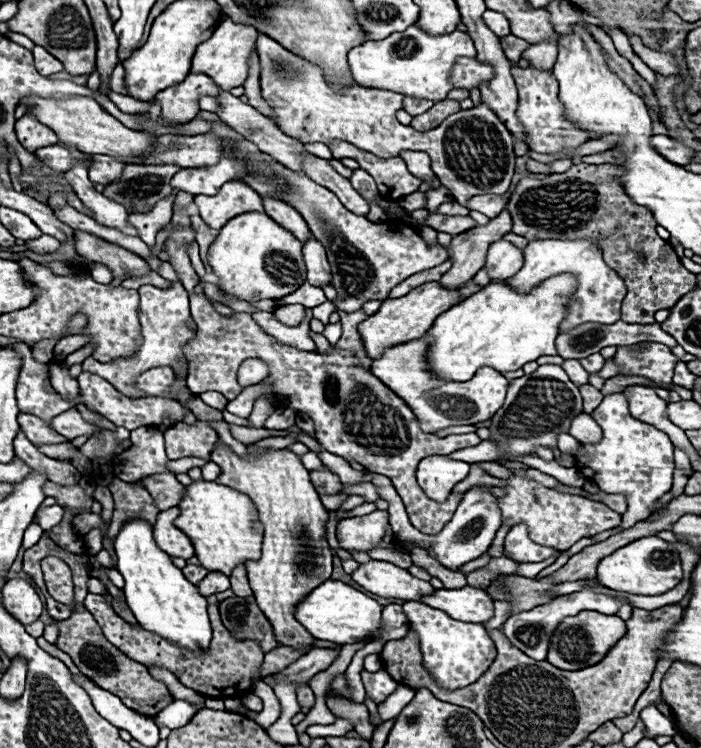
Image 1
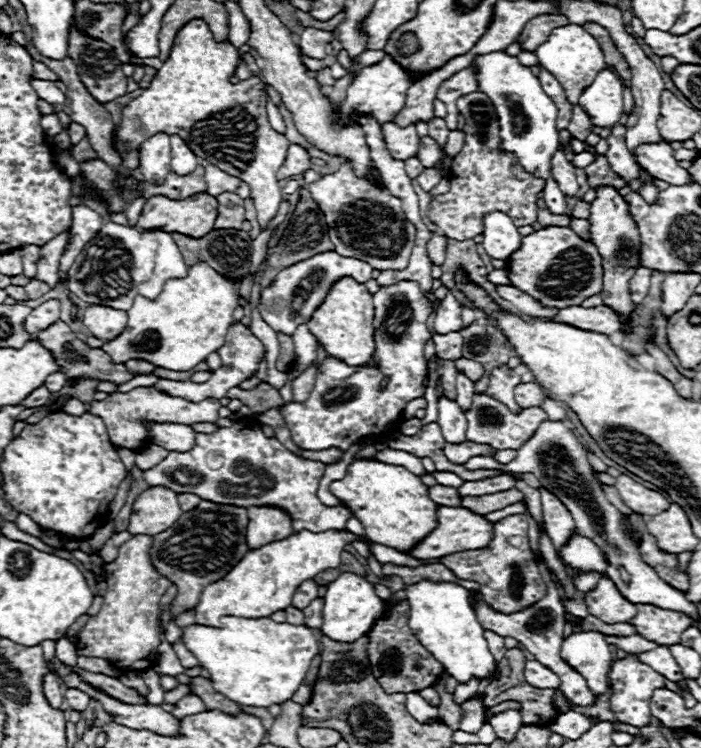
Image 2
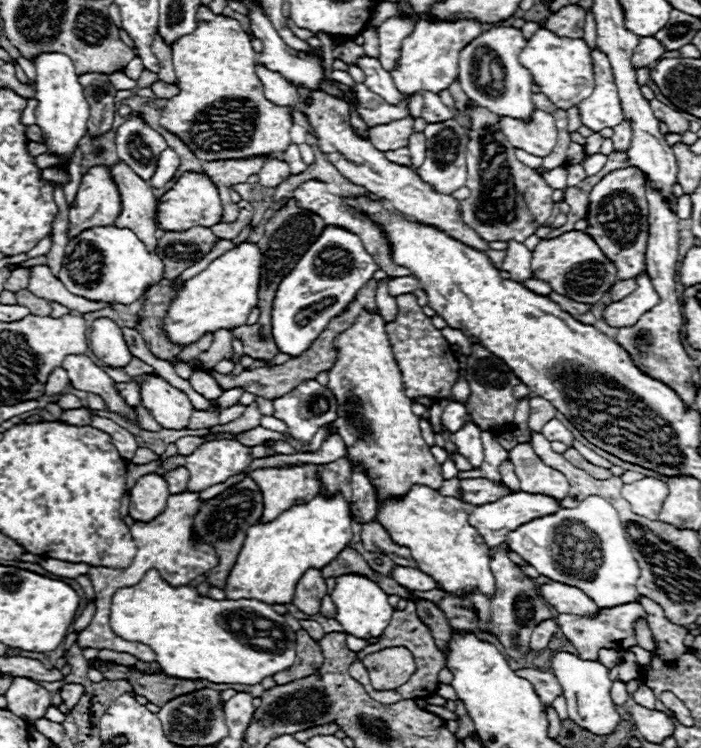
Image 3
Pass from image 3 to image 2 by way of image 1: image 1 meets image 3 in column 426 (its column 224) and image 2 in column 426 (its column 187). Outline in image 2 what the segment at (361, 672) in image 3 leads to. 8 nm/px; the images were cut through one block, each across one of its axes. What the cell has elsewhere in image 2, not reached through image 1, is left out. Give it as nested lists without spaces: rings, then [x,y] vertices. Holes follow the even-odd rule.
[[[400,600],[388,612],[384,612],[382,618],[378,618],[378,622],[374,622],[374,628],[368,634],[370,636],[368,658],[370,658],[374,676],[378,678],[378,684],[388,694],[418,692],[426,686],[432,686],[442,672],[442,664],[438,664],[438,660],[418,642],[418,638],[408,628],[408,616],[410,616],[408,602]],[[400,618],[404,618],[404,626],[398,626]]]

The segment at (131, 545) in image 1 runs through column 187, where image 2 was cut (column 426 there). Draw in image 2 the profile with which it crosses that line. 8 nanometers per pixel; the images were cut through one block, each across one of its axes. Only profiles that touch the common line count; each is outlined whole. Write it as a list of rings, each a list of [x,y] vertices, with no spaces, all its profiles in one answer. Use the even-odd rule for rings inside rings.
[[[420,580],[410,584],[406,590],[406,600],[410,604],[408,626],[418,636],[422,646],[442,662],[442,666],[454,676],[460,684],[468,682],[470,676],[484,678],[486,674],[494,674],[496,662],[488,650],[484,628],[476,618],[472,604],[468,602],[468,590],[456,582],[430,582]]]

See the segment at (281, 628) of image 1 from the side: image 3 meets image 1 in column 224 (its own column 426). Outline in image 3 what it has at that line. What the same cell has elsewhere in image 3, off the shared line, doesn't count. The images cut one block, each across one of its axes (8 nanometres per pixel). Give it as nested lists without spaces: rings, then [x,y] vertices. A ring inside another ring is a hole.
[[[360,314],[354,326],[336,338],[338,358],[330,368],[328,388],[338,402],[334,426],[346,444],[350,466],[362,464],[378,492],[378,508],[388,496],[400,498],[414,484],[426,484],[438,490],[444,482],[442,466],[430,454],[422,434],[420,418],[410,410],[412,400],[406,396],[400,368],[396,364],[384,320],[378,314]]]

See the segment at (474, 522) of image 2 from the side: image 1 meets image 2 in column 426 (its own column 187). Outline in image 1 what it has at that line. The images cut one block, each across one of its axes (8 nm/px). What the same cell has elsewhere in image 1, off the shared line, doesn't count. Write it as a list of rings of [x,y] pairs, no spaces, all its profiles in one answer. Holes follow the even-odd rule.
[[[170,508],[158,514],[154,524],[154,540],[160,546],[160,550],[164,550],[166,554],[188,560],[194,556],[194,546],[190,538],[174,526],[174,520],[178,518],[178,514],[180,514],[178,508]]]

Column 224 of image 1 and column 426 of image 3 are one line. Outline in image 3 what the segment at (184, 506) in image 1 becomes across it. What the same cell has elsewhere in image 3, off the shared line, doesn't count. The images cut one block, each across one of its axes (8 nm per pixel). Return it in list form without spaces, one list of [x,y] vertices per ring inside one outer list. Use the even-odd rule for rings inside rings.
[[[416,484],[402,500],[386,502],[378,512],[378,522],[398,542],[398,546],[410,546],[418,568],[432,576],[440,590],[450,596],[466,598],[474,590],[492,596],[494,576],[490,570],[490,546],[468,524],[466,506],[458,498],[444,498],[438,490]]]

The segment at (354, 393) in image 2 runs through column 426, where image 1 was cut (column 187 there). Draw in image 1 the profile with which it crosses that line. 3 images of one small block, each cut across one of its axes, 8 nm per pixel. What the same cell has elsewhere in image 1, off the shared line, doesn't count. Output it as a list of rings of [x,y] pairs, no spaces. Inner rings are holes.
[[[172,282],[170,288],[162,290],[156,286],[140,286],[140,326],[142,326],[142,346],[138,350],[138,354],[130,360],[118,360],[112,364],[100,364],[98,360],[94,360],[92,356],[88,356],[82,364],[82,370],[88,370],[92,374],[100,374],[102,378],[106,378],[116,390],[120,390],[122,394],[126,394],[128,398],[140,398],[140,390],[134,388],[134,378],[136,374],[142,374],[144,370],[152,368],[152,366],[172,366],[174,358],[184,356],[182,348],[188,340],[194,338],[196,332],[188,330],[186,320],[190,318],[190,306],[188,306],[188,292],[182,288],[180,282]]]

